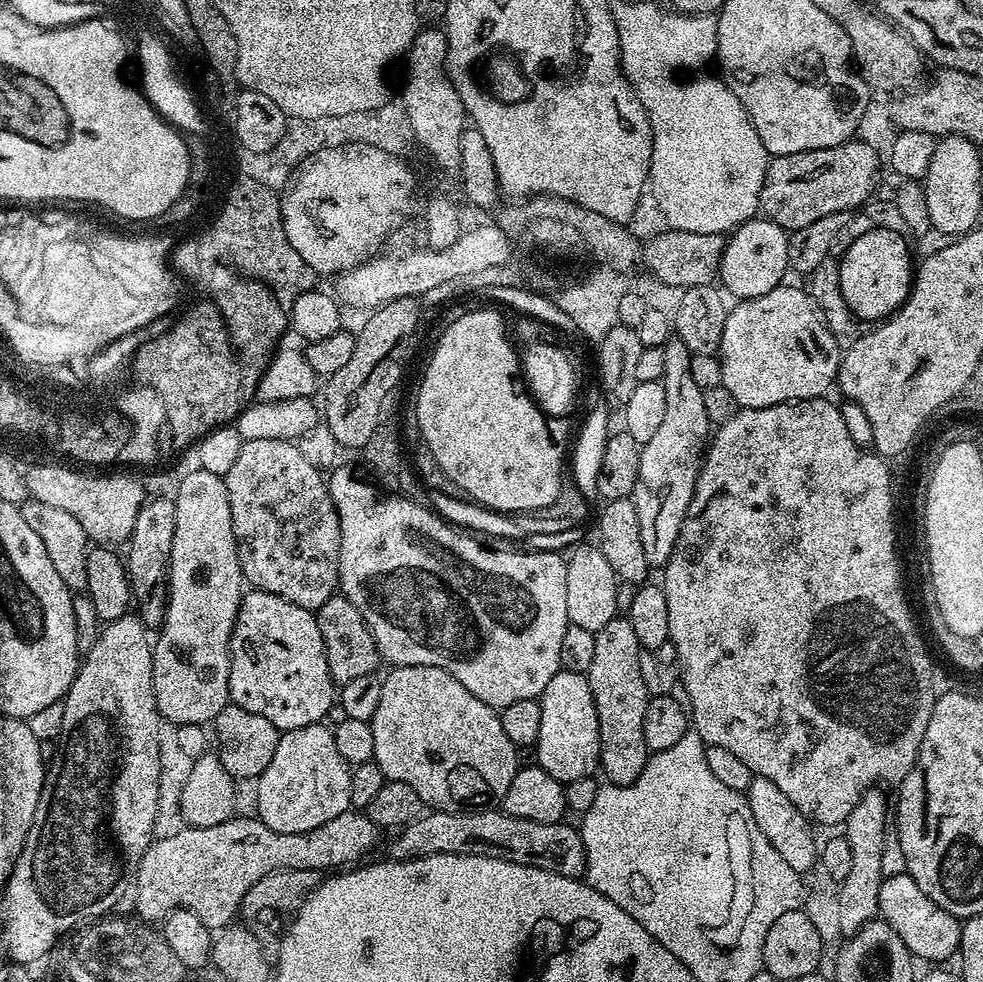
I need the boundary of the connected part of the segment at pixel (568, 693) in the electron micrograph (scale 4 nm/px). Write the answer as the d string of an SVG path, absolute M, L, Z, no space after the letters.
M561 670L558 674L554 674L554 678L550 678L550 686L546 686L546 690L538 699L542 706L542 730L538 730L538 742L534 746L535 763L563 785L574 782L578 778L592 776L600 763L600 731L598 710L594 706L587 675L582 672Z

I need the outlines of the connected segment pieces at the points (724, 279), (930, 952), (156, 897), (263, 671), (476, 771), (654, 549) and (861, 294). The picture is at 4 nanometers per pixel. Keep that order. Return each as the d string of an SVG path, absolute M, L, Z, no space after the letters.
M753 218L744 224L739 224L725 239L724 252L720 256L718 280L723 291L725 293L733 292L740 300L749 300L750 298L758 298L762 294L770 294L770 290L779 288L785 279L784 272L789 271L788 238L789 233L782 226L778 226L767 218Z
M907 871L902 874L885 876L880 881L878 890L878 912L887 922L894 934L902 938L909 952L917 961L920 960L948 960L960 951L961 921L951 916L942 906L938 906L914 882L914 878Z
M349 810L338 814L330 822L302 834L282 834L270 830L255 815L233 815L231 820L218 822L214 826L193 828L184 826L181 832L172 832L169 836L153 839L148 845L142 862L136 869L134 892L136 888L136 908L140 911L139 919L144 922L160 922L169 916L175 908L189 908L207 928L219 930L227 928L237 919L240 903L246 898L254 882L262 882L266 874L282 870L310 870L323 873L328 870L344 870L361 863L376 848L382 836L382 830L363 811Z
M245 591L228 653L232 667L228 679L231 703L250 710L250 714L262 714L276 728L289 732L319 724L334 708L332 675L313 609L298 606L278 594Z
M402 666L401 668L392 668L389 676L383 677L384 685L382 686L382 698L378 702L378 710L374 710L374 718L371 720L371 726L374 730L374 763L382 770L382 774L388 780L397 780L406 782L406 786L414 789L414 794L429 809L438 812L467 812L469 810L492 810L503 801L506 790L510 790L510 782L514 778L518 761L518 749L516 745L506 738L505 732L502 731L502 722L500 713L497 709L492 708L486 702L474 698L458 678L446 674L446 670L435 668L434 666Z
M675 338L669 340L663 349L666 354L662 381L666 390L666 414L654 438L640 449L638 482L634 482L630 497L634 510L638 510L638 534L642 538L642 554L646 554L649 566L663 566L672 556L680 527L694 498L696 479L710 440L704 389L694 382L694 374L690 374L692 353Z
M874 229L851 242L839 257L842 295L857 320L883 321L908 299L914 283L914 260L912 264L907 242L903 231Z

